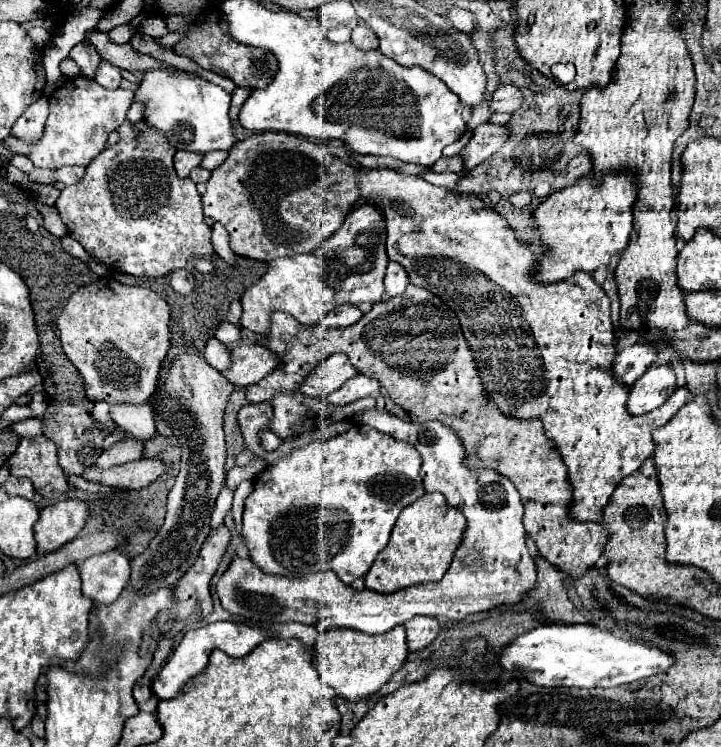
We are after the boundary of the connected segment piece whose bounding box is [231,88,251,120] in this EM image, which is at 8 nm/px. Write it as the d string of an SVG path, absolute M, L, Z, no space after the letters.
M237 88L237 90L231 94L231 96L233 96L233 100L231 100L231 120L237 118L243 102L249 98L249 94L251 94L249 88Z

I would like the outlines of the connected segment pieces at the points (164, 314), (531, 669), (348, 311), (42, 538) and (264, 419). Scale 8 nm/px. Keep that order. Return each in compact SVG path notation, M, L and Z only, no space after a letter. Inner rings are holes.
M101 278L87 286L77 288L69 302L65 304L57 328L61 332L61 344L67 358L79 370L85 380L85 392L89 400L105 400L109 404L143 404L155 390L155 382L161 369L161 362L169 350L169 332L171 332L171 310L167 302L157 296L147 286L125 286L117 280Z
M545 624L523 636L519 636L513 644L509 644L501 654L501 666L505 670L519 668L525 672L527 680L537 686L577 686L577 688L609 688L629 684L641 678L649 678L653 674L665 672L675 664L675 656L669 650L661 650L649 646L635 638L621 638L611 630L601 630L593 624Z
M341 304L337 308L333 308L331 312L327 312L323 318L321 318L321 326L325 328L345 328L349 324L355 324L359 318L363 316L363 312L357 308L357 306L351 306L351 304Z
M59 500L41 510L41 518L35 524L37 552L51 552L61 548L67 540L73 540L89 518L89 502L85 500Z
M269 402L245 404L245 406L239 410L239 414L237 414L237 420L239 420L241 432L243 432L245 444L247 444L247 448L249 448L255 456L263 456L263 454L265 454L265 450L263 450L261 444L259 444L259 432L267 428L271 416L273 416L273 408L271 408Z

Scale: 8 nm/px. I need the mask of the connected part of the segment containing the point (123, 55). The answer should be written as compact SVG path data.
M89 30L87 32L87 40L101 52L101 56L119 66L119 68L125 68L129 72L149 72L149 70L157 70L157 68L163 68L165 72L171 72L175 74L175 66L167 64L167 62L161 62L153 56L147 56L147 54L139 54L131 48L131 44L113 44L105 32L99 32L99 30Z

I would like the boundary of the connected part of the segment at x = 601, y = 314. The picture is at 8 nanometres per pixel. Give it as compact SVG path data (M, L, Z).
M361 166L357 176L359 200L375 204L387 222L389 260L407 270L411 284L435 292L435 296L441 296L449 306L459 310L463 334L471 344L475 362L483 372L485 388L495 404L511 416L539 416L547 438L557 444L573 484L571 518L577 518L579 522L601 522L603 510L617 484L653 456L655 442L651 432L667 424L689 400L689 388L681 386L663 406L649 414L633 416L627 410L631 388L613 376L617 344L609 314L609 298L591 274L575 272L575 276L561 282L537 282L535 274L543 252L533 252L527 244L519 242L505 216L485 204L477 194L457 194L433 186L421 176L405 176L395 168Z

